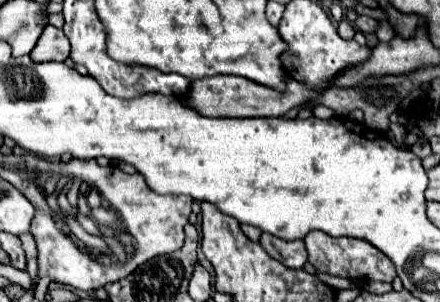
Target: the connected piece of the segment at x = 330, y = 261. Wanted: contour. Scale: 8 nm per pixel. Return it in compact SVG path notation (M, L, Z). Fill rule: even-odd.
M312 231L304 237L308 261L316 267L320 273L328 273L334 277L348 277L348 279L376 279L376 281L388 281L396 277L396 269L392 261L380 253L372 243L364 239L352 239L352 237L330 237L320 231Z

